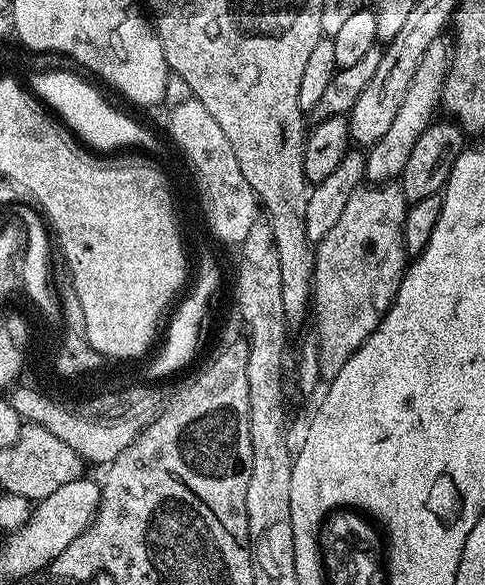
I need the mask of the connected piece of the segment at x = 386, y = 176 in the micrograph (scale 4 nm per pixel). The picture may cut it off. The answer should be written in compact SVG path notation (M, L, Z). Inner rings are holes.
M440 39L434 41L429 47L429 51L425 51L425 55L421 59L421 63L417 63L417 72L413 75L413 83L409 83L409 91L405 91L405 100L401 102L401 108L397 111L397 119L393 119L393 124L389 126L389 131L385 131L385 135L381 135L381 139L373 146L370 146L365 153L365 177L371 183L389 183L394 179L402 178L405 171L405 163L409 160L409 151L413 151L413 143L417 143L417 139L421 139L421 131L425 131L436 120L437 113L435 108L440 108L443 99L443 88L445 87L445 79L447 72L451 69L451 58L453 49L450 44L446 45L446 40Z

